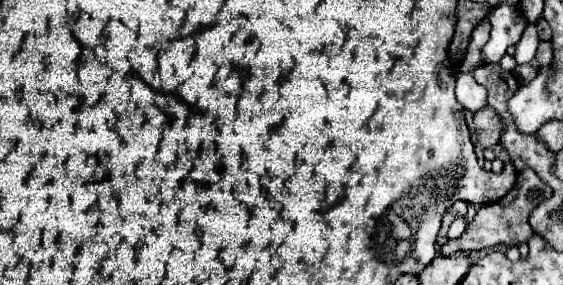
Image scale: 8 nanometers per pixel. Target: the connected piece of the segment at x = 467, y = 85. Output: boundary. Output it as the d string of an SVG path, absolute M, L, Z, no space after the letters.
M461 74L457 78L457 86L455 86L455 94L457 94L457 100L459 104L475 114L479 108L485 108L487 106L487 90L481 88L471 74Z

